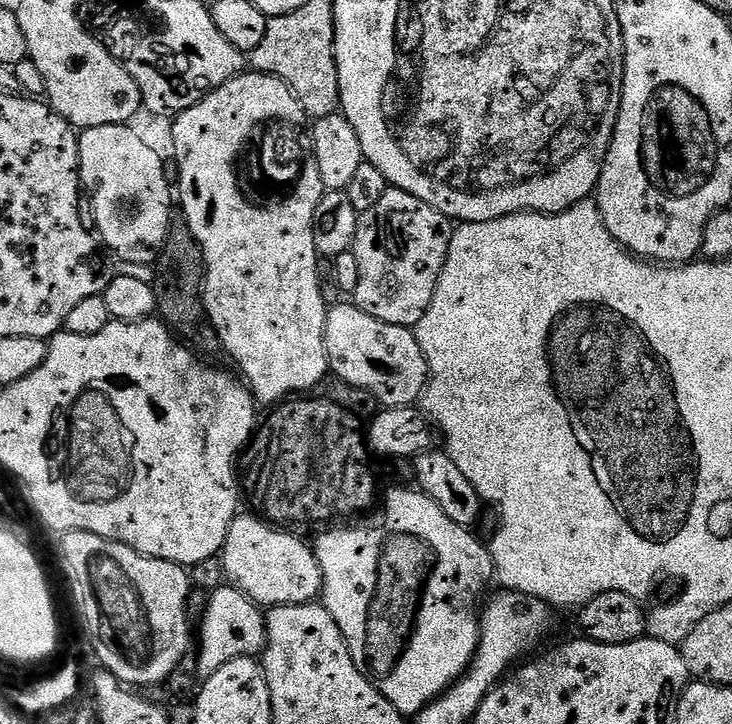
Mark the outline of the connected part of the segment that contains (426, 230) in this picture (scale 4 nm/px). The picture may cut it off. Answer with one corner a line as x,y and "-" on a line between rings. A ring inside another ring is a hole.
389,187
373,209
359,213
356,241
350,251
358,258
354,303
366,314
394,326
415,329
434,298
454,228
434,206

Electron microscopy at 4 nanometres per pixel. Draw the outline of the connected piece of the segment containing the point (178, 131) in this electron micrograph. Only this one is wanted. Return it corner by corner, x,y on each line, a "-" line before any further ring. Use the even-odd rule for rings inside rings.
252,70
247,74
238,74
221,88
209,92
197,104
179,113
173,120
176,121
172,124
172,144
176,147
176,164
180,167
178,204
179,207
180,204
184,207
182,216
204,256
203,311
206,313
207,323
212,323
209,324
211,331
220,339
220,348
228,351
233,362
244,371
243,379
261,405
272,406
285,398
315,389
327,377
324,375
329,375
330,372
324,341
329,305
324,304
324,292
320,289
320,268
316,265
318,253
314,246
314,210
318,210
318,202
322,202
326,189
312,149
308,116
292,91
277,76
266,76
262,72

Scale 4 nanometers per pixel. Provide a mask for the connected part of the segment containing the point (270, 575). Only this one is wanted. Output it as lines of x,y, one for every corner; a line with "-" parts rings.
237,515
224,539
222,561
227,583
261,606
313,603
324,586
315,551
291,531
273,526
259,515
251,515

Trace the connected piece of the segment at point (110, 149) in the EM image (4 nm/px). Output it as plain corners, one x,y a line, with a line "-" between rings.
107,124
106,126
94,126
93,128
87,127
79,133
78,139
80,141
80,171
79,171
80,182
81,182
83,191
87,193
87,195
88,195
88,192
90,195
92,195
92,216
94,219
96,219
96,228
97,228
97,229
95,228
95,231
98,233
98,236
99,236
98,231
100,231
101,237
99,236
99,239
102,241
102,244
103,244
102,239
104,239
105,246
108,247
109,250
112,251
114,255
116,255
115,259
117,261
124,261
126,263
140,263
140,264
155,265
159,260
161,253
164,250
165,244
167,242
169,225
172,223
172,219
174,217
174,211
172,211
172,204
174,208
174,192
173,192
173,189
172,189
172,192
170,189
168,189
168,176
166,173
164,173
164,164
162,161
160,161
159,154
156,153
155,150
152,149
151,146
148,145
147,142
144,141
143,138
140,137
138,133
135,132
134,129
132,129
132,126
129,126
128,124

